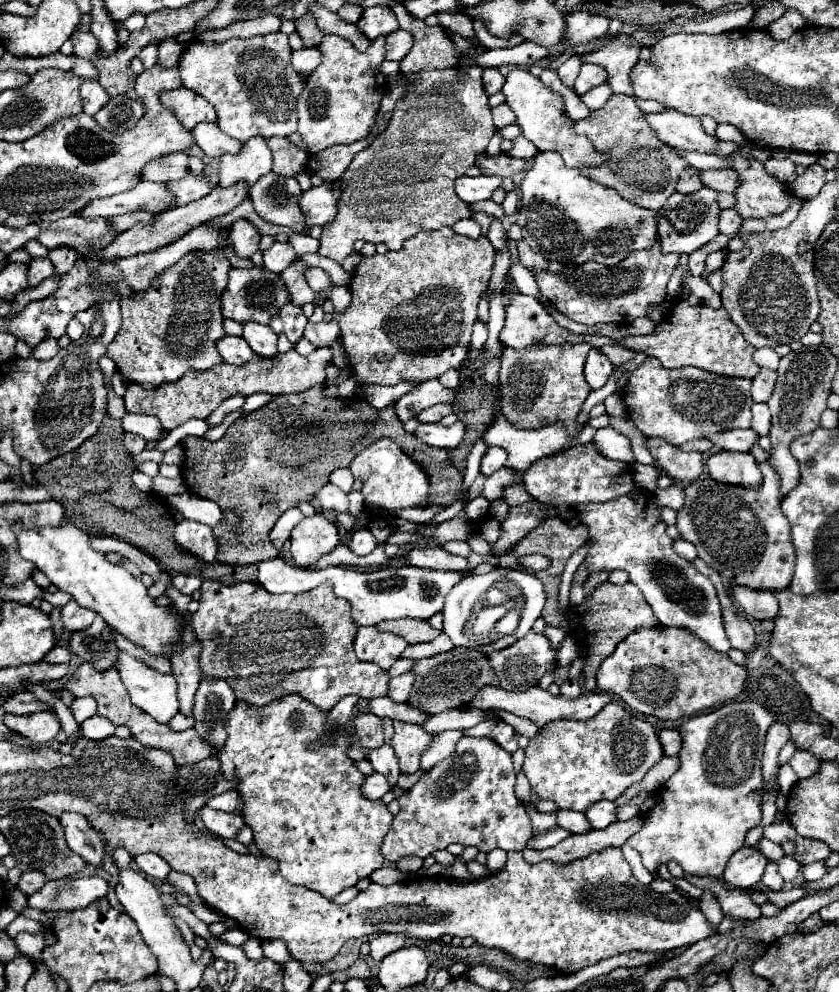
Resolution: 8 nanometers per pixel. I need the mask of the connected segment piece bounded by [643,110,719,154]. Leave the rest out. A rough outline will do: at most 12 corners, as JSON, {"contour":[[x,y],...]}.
{"contour":[[677,110],[643,114],[655,136],[683,150],[715,154],[717,138]]}

